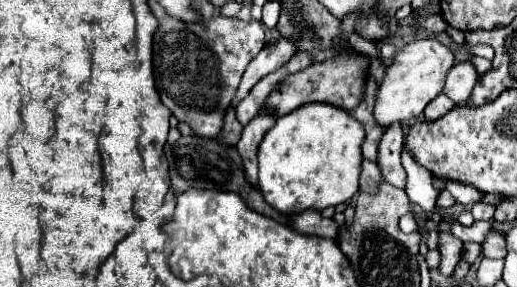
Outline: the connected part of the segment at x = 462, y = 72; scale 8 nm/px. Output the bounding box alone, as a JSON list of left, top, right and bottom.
[445,62,479,104]

